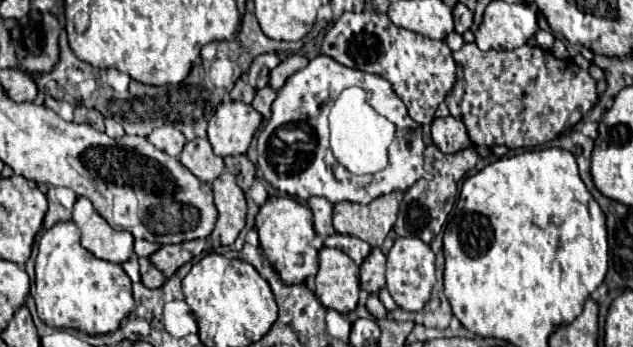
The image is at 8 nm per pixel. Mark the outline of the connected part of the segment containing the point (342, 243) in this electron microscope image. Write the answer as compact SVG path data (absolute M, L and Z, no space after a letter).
M334 233L330 237L324 239L324 245L326 247L336 247L336 249L342 249L346 255L350 255L358 265L368 257L370 253L370 245L358 237L350 237L350 235L340 235L340 233Z

